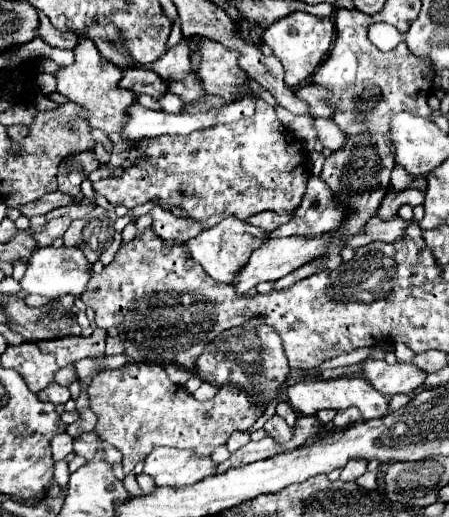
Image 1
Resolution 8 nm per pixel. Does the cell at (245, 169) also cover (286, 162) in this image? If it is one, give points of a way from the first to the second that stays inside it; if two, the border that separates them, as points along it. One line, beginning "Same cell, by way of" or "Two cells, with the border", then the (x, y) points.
Same cell, by way of (266, 164)

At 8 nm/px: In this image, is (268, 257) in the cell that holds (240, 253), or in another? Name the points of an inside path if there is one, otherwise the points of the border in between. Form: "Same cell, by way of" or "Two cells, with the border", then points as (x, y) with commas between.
Two cells, with the border (234, 283), (238, 273), (248, 264), (252, 253), (267, 244), (269, 238)

